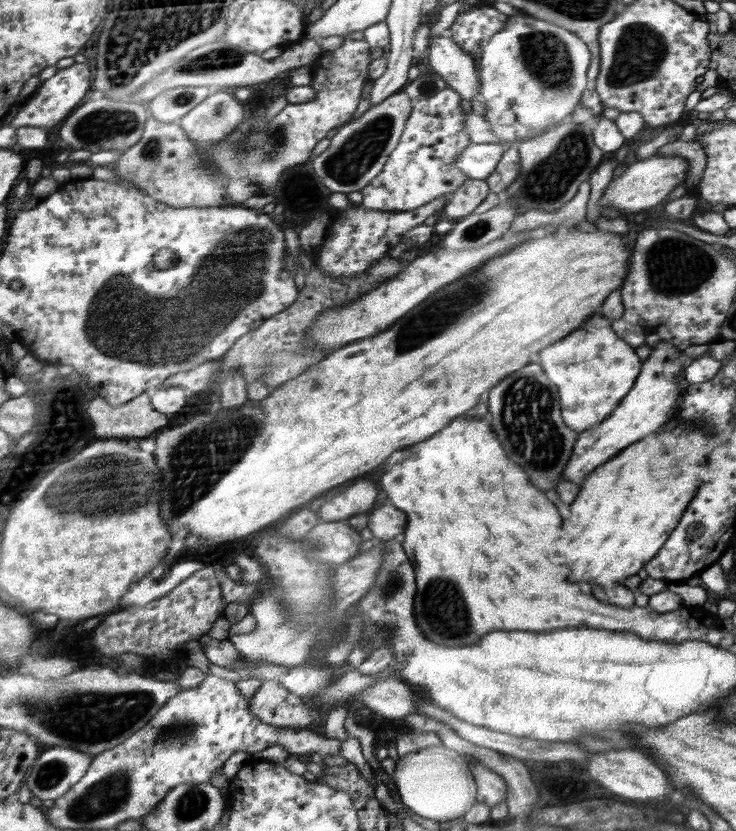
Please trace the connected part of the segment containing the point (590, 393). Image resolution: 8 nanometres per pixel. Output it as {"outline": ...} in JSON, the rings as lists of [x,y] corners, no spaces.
{"outline":[[[596,314],[592,322],[584,322],[576,334],[565,336],[564,342],[556,342],[556,346],[538,354],[538,362],[548,370],[548,378],[560,386],[560,396],[564,398],[564,422],[578,434],[611,416],[610,412],[621,404],[634,386],[642,364],[632,345],[614,336],[610,320],[600,314]]]}

